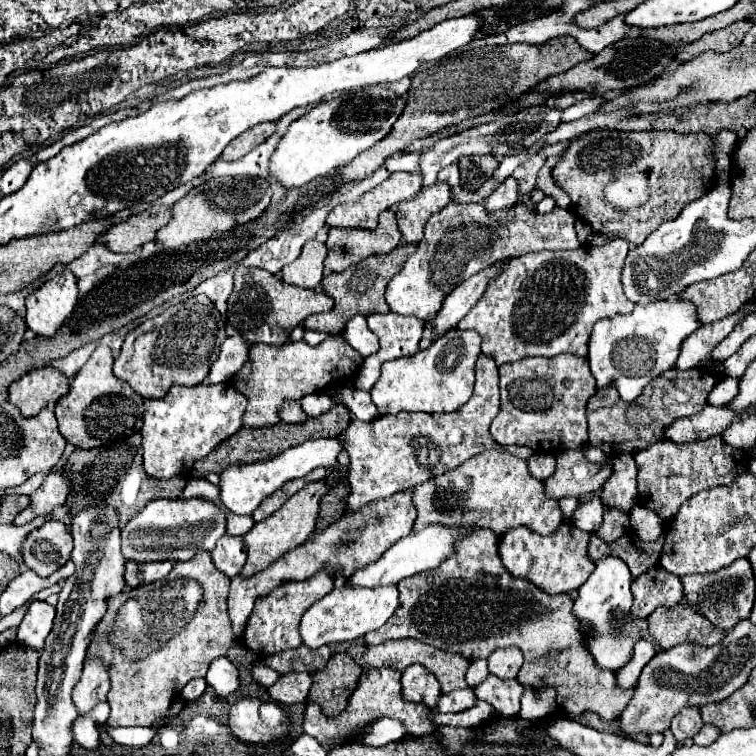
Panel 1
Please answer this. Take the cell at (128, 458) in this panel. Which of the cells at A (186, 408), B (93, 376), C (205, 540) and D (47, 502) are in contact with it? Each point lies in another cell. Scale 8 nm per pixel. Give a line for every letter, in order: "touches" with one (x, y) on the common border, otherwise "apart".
A: touches (145, 469)
B: touches (107, 445)
C: touches (145, 506)
D: touches (70, 485)

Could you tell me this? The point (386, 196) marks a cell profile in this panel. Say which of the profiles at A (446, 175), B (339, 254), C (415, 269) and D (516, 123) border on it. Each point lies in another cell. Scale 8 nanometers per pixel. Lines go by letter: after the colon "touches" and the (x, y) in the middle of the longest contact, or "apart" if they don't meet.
A: apart
B: touches (364, 228)
C: apart
D: touches (421, 179)

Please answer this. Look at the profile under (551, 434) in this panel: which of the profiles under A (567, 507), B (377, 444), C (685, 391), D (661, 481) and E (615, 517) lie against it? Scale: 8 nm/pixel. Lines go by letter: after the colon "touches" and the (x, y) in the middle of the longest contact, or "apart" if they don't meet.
A: apart
B: touches (498, 410)
C: touches (586, 416)
D: apart
E: apart

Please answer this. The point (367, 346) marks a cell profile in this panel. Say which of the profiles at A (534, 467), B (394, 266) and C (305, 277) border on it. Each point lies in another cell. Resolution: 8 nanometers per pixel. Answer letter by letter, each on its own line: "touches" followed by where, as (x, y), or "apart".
A: apart
B: touches (350, 319)
C: apart

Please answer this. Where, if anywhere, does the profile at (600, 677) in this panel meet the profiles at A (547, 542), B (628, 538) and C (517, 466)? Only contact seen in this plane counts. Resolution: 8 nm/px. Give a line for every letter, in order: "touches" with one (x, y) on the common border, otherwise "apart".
A: touches (526, 578)
B: apart
C: touches (491, 530)

